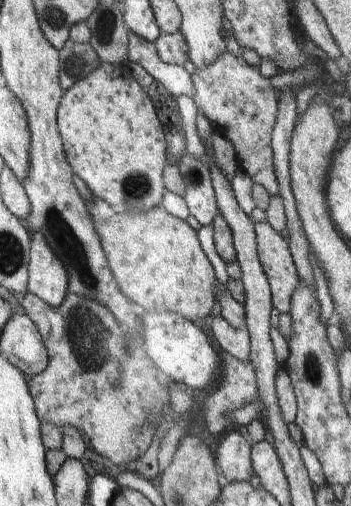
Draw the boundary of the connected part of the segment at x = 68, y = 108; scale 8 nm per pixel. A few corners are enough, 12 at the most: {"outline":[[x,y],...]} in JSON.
{"outline":[[102,63],[65,90],[73,173],[113,211],[161,207],[167,160],[147,90]]}

